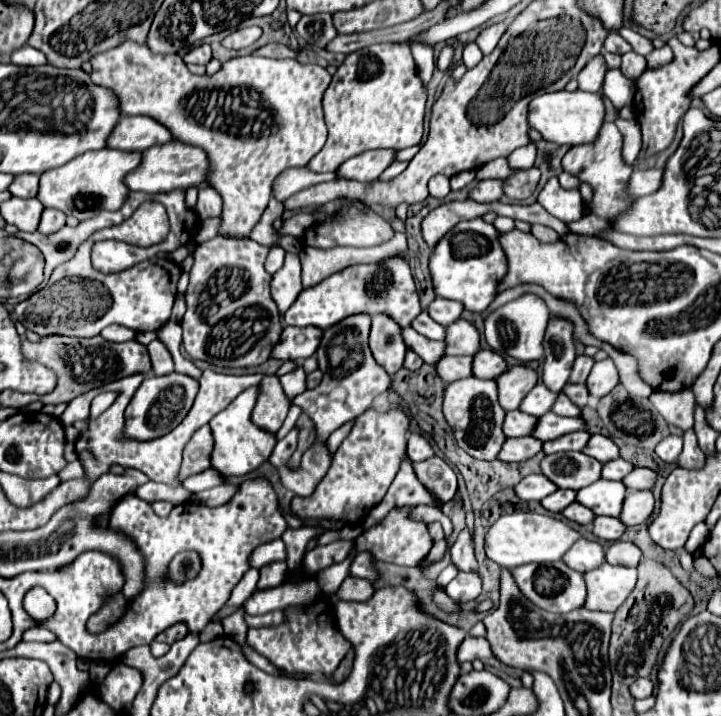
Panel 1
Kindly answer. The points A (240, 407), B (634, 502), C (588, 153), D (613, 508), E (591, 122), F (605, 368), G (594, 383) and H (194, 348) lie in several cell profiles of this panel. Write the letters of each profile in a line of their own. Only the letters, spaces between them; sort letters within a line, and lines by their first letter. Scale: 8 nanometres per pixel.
A
B
C
D
E
F G
H

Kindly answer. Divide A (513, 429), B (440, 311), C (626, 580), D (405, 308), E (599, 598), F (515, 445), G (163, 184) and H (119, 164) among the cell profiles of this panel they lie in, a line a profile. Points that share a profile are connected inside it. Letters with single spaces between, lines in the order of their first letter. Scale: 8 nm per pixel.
A
B
C E
D
F
G
H

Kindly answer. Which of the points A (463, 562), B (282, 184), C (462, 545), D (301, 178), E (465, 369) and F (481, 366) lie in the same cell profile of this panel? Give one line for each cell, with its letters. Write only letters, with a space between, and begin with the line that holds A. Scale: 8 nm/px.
A C
B D
E
F

